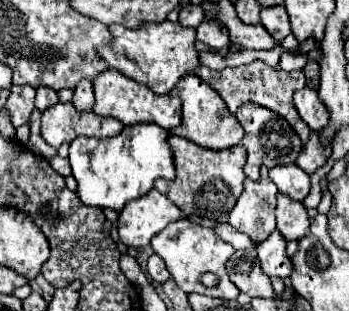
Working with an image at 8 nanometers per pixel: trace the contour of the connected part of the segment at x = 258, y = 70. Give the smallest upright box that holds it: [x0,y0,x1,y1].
[195,60,311,146]

